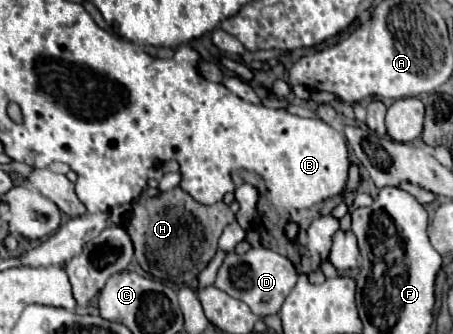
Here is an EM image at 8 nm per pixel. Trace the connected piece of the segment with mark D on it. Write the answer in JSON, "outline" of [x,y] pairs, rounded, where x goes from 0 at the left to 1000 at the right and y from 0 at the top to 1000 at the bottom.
{"outline":[[[585,740],[550,746],[541,763],[506,757],[475,835],[475,859],[506,877],[510,889],[545,907],[550,925],[572,949],[607,943],[620,925],[638,871],[651,859],[651,847],[656,847],[656,811],[651,811],[647,787],[634,769],[625,769],[598,746],[585,746]]]}

